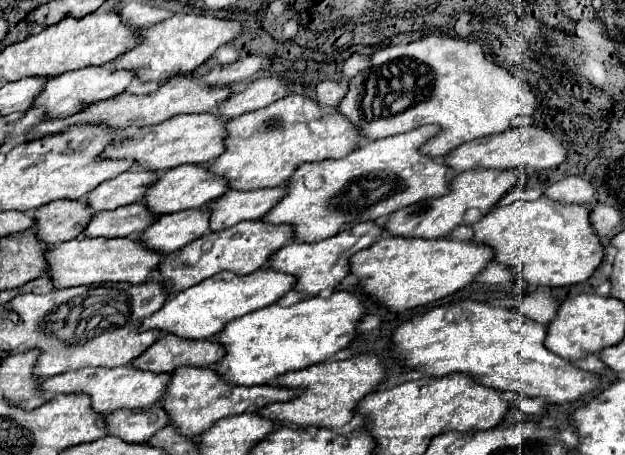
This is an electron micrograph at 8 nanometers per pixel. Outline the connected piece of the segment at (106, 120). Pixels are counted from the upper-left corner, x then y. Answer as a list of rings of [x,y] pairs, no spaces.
[[[176,76],[172,80],[168,80],[166,84],[162,84],[156,92],[150,94],[140,94],[140,96],[130,96],[130,94],[120,94],[116,98],[110,100],[102,100],[96,104],[90,104],[88,108],[84,108],[78,114],[72,114],[68,118],[60,118],[60,120],[50,120],[50,122],[40,122],[36,124],[30,134],[28,134],[28,142],[30,140],[40,140],[44,136],[54,136],[60,134],[76,124],[98,124],[98,126],[106,126],[110,130],[126,130],[130,126],[142,128],[142,126],[150,126],[150,124],[160,124],[176,114],[190,114],[190,112],[212,112],[222,100],[226,100],[234,90],[224,88],[224,90],[212,90],[206,86],[200,86],[198,80],[194,76]]]

